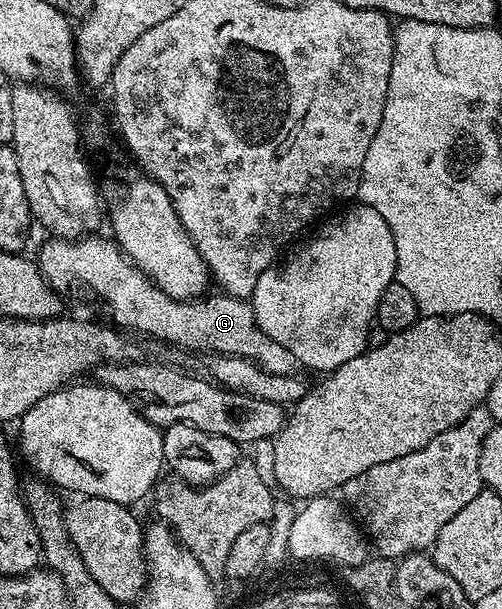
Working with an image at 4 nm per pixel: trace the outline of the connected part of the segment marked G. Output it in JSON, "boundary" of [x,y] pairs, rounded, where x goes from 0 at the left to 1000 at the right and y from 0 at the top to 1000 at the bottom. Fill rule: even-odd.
{"boundary":[[[185,384],[155,394],[96,391],[82,404],[80,420],[76,419],[80,448],[110,479],[133,483],[141,473],[169,473],[215,504],[213,524],[225,534],[291,545],[335,565],[376,571],[382,578],[490,588],[538,614],[592,616],[594,599],[586,581],[578,581],[570,568],[546,562],[538,548],[510,534],[506,509],[494,493],[476,493],[472,486],[452,483],[414,483],[388,493],[339,489],[339,483],[331,483],[263,435],[229,394],[205,394],[203,389],[205,386]]]}

